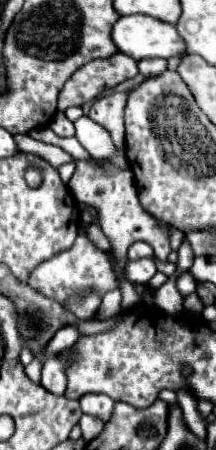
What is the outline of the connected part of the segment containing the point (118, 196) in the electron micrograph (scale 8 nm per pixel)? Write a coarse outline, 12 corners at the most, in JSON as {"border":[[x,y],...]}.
{"border":[[77,161],[67,187],[99,209],[115,265],[135,241],[167,263],[167,231],[139,205],[131,169]]}

